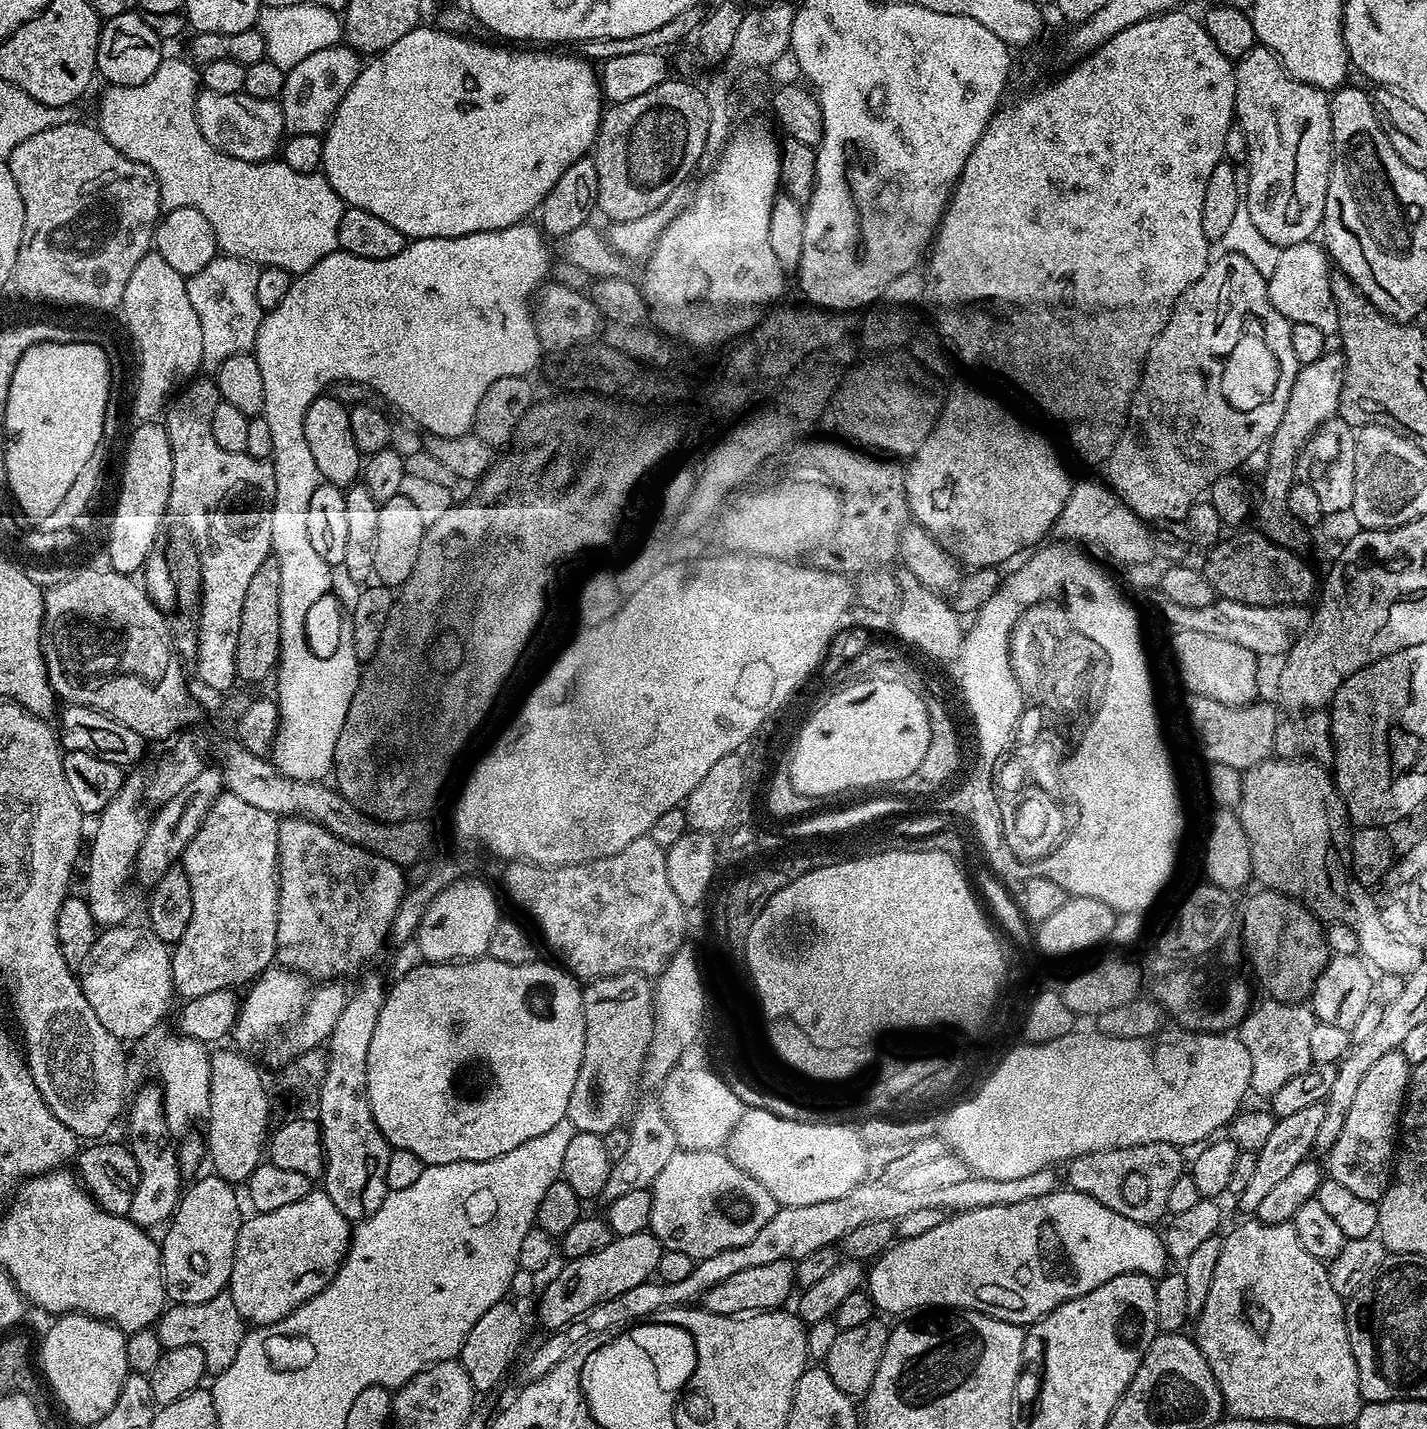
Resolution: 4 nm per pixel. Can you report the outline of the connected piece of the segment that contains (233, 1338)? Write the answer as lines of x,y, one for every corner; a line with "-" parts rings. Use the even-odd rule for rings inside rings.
221,1294
206,1302
197,1304
173,1303
165,1307
164,1313
154,1325
154,1330
165,1350
178,1346
198,1346
206,1358
208,1372
219,1374
225,1372
238,1355
238,1346
242,1346
246,1335
246,1322
234,1306
234,1298

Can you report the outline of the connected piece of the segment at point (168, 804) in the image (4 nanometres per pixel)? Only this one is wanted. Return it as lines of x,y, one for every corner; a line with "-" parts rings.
206,766
193,781
187,782
174,798
161,803
156,813
148,820
148,829
142,838
142,846
136,855
134,880
144,886
158,882
158,878
181,859
187,844
194,838
212,803
222,792
220,770
216,766

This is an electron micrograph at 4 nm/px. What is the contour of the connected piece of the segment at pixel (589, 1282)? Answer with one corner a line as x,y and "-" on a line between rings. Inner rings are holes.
647,1231
613,1239
606,1250
598,1250
598,1254
567,1261
563,1265
565,1268
545,1288
543,1285
539,1293
541,1322
548,1330
563,1330
587,1316
599,1304
634,1290
634,1286
649,1283
656,1276
661,1255
660,1243
651,1231

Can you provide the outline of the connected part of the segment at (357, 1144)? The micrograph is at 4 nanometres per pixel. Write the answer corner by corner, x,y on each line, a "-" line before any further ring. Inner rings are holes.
364,984
349,995
346,1010
342,1010
342,1018
338,1018
338,1026
334,1026
326,1045
328,1065
318,1089
318,1123
324,1147
322,1190
349,1222
370,1218
389,1193
386,1162
393,1149
374,1122
366,1086
366,1054
370,1054
370,1041
385,995
385,985
380,984

